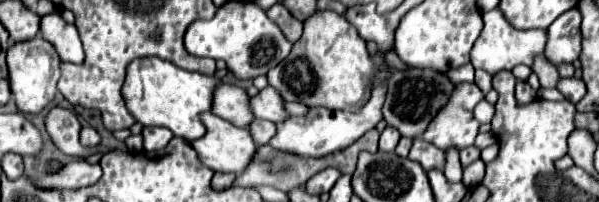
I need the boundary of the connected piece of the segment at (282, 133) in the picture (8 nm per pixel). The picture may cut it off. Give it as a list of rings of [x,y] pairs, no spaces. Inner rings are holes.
[[[385,70],[377,72],[377,76],[373,76],[373,92],[371,92],[371,98],[367,100],[365,108],[361,108],[361,112],[337,112],[337,110],[327,110],[327,108],[309,108],[307,114],[289,116],[289,120],[285,120],[285,124],[277,124],[277,136],[269,144],[277,150],[287,150],[287,152],[299,154],[303,158],[309,158],[309,156],[321,158],[335,150],[345,150],[357,138],[361,138],[365,132],[375,128],[377,122],[383,118],[381,106],[385,102],[385,80],[389,80],[389,72],[385,72]]]

